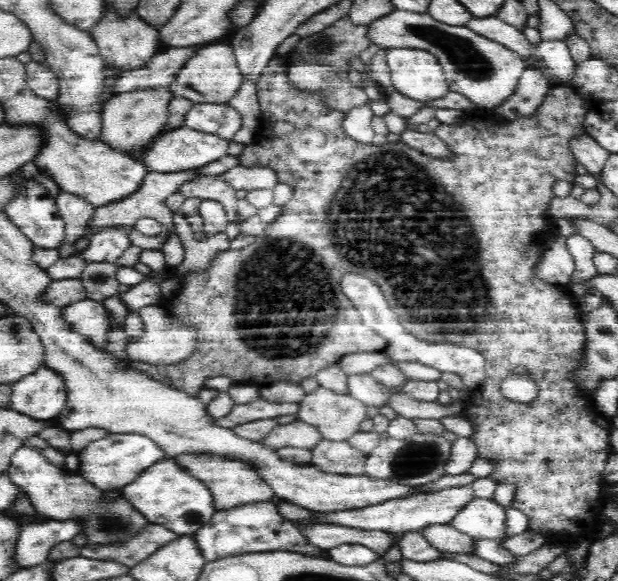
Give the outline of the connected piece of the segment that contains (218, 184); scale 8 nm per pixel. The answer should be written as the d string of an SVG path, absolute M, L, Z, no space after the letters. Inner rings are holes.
M202 176L192 179L192 182L180 184L178 193L186 195L186 198L202 198L203 200L215 200L222 203L230 223L238 218L236 213L236 191L228 185L224 179L218 176Z

